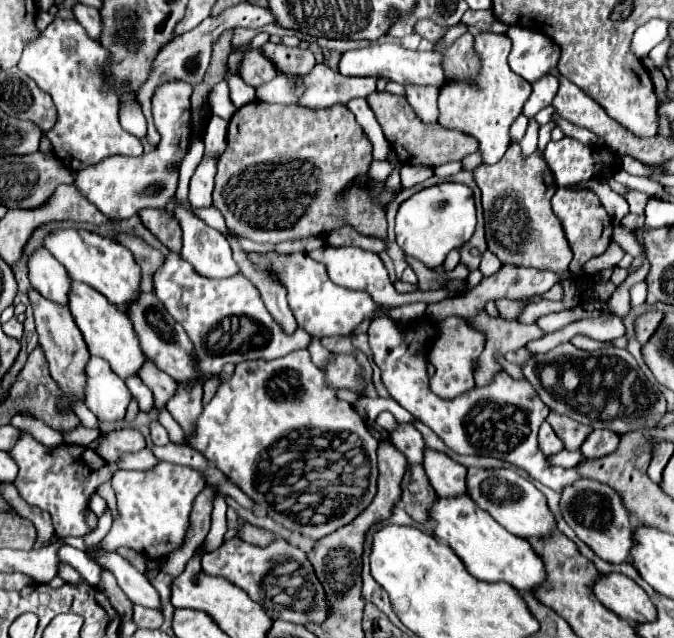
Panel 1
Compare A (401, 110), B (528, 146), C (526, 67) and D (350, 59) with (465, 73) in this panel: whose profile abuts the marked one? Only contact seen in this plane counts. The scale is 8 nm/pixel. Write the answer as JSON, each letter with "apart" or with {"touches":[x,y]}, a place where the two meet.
{"A":"apart","B":"apart","C":"apart","D":{"touches":[442,63]}}

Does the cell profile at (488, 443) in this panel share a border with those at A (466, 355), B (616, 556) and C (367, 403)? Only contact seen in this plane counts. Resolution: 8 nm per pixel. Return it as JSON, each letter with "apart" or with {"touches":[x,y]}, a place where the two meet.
{"A":{"touches":[444,397]},"B":{"touches":[569,484]},"C":{"touches":[403,407]}}

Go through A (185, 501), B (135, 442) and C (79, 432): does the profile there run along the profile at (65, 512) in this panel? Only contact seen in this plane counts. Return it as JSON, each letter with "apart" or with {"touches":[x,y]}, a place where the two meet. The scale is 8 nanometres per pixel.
{"A":{"touches":[132,469]},"B":{"touches":[119,456]},"C":{"touches":[77,444]}}

